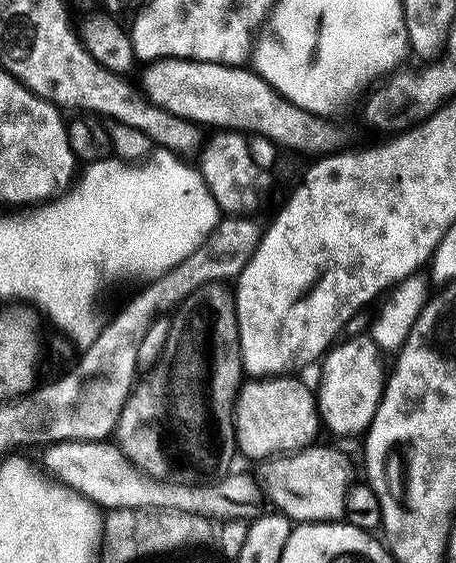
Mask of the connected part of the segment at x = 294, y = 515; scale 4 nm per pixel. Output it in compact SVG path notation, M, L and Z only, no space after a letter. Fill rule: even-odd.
M321 443L289 455L279 455L261 462L256 485L261 496L271 501L273 508L294 523L334 523L344 514L344 499L352 484L350 465L342 453L325 449Z

